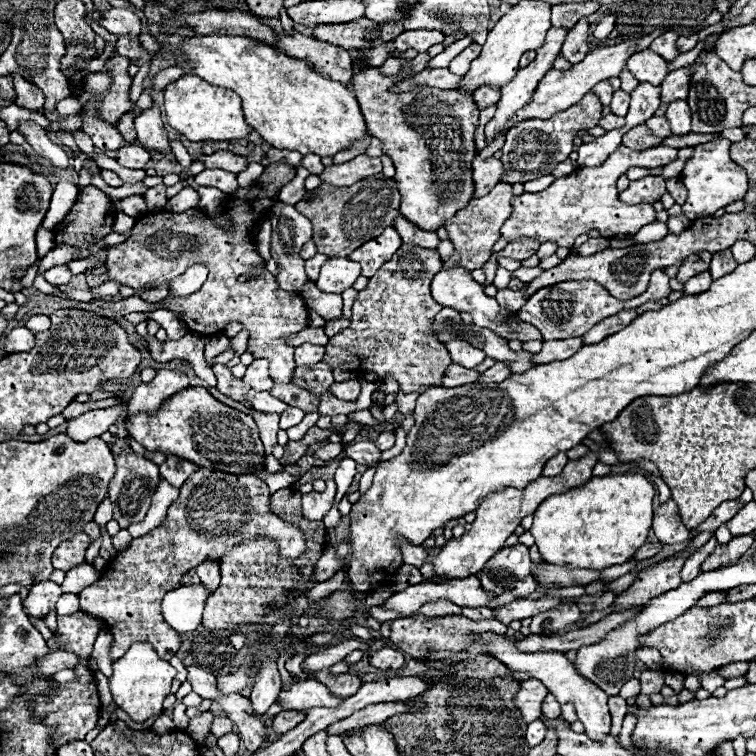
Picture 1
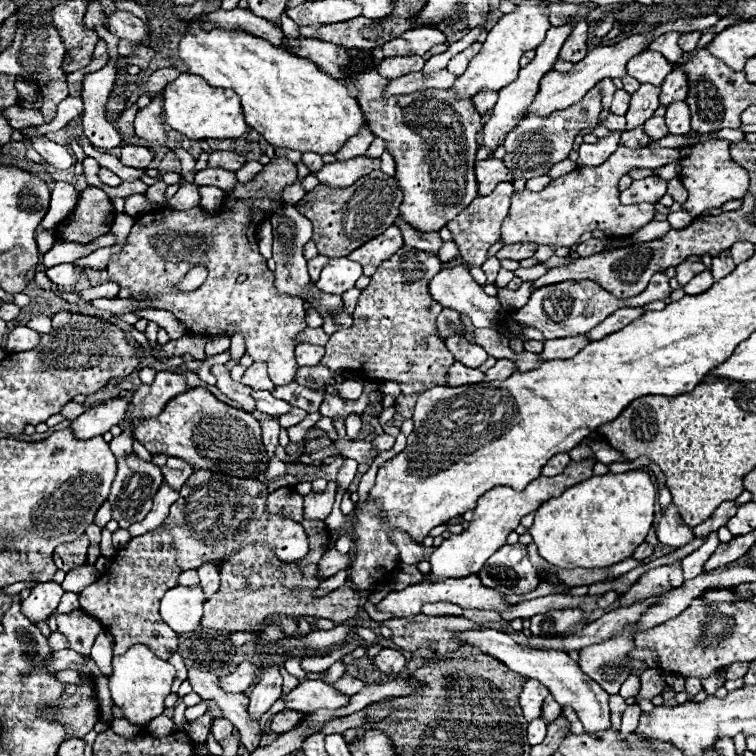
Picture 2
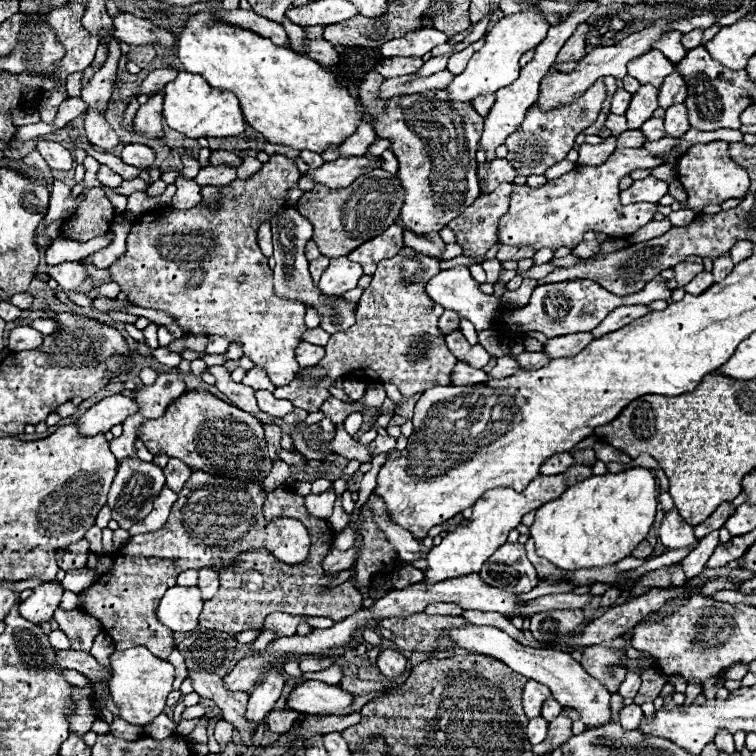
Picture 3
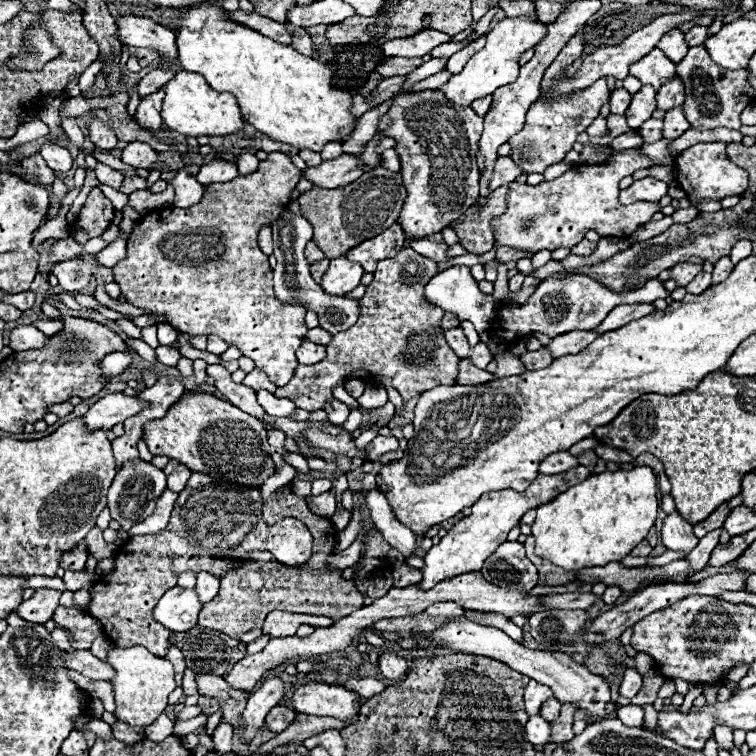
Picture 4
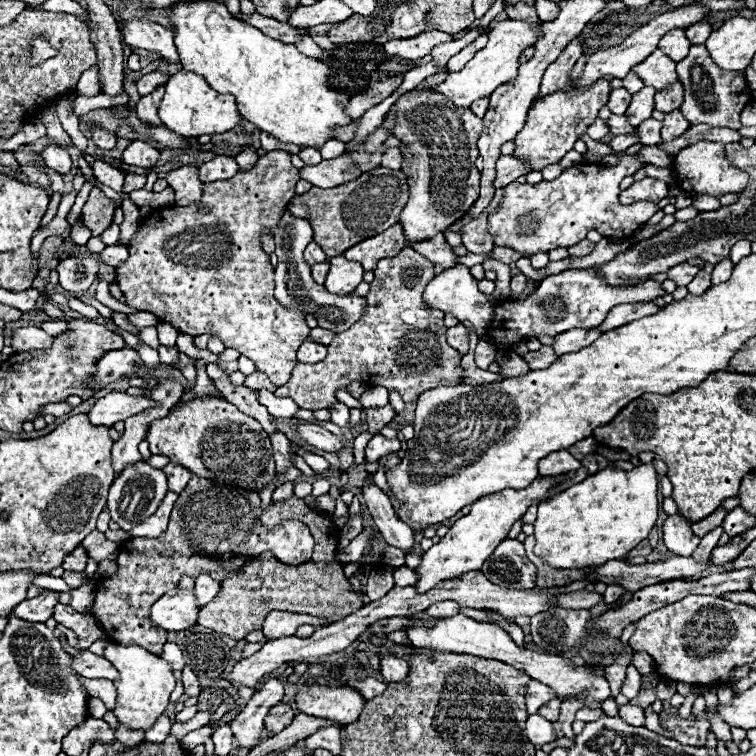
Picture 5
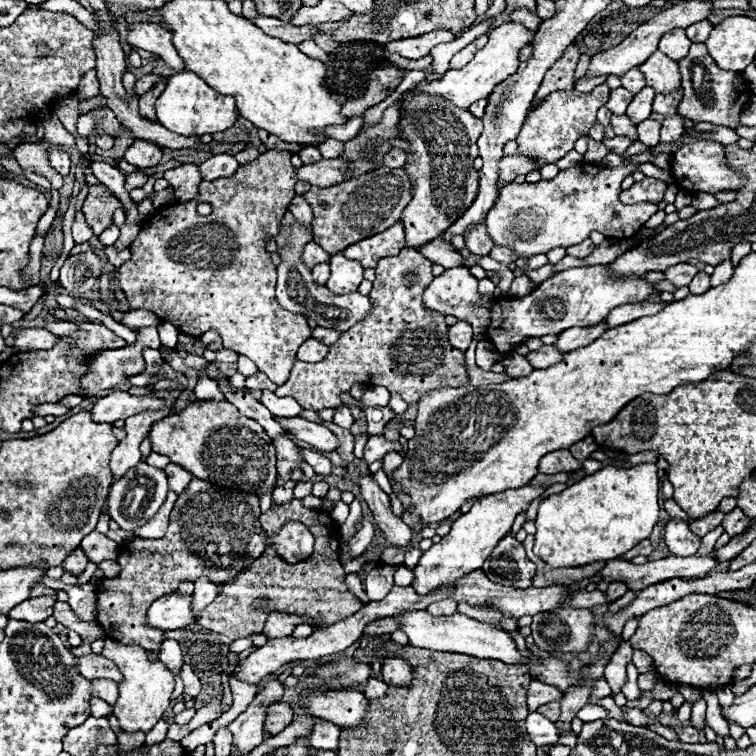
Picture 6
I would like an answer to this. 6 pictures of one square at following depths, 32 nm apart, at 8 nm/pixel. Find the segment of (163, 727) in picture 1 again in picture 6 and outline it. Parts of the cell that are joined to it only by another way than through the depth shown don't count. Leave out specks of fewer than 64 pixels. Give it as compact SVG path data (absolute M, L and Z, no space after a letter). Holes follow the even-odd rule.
M160 718L160 722L156 722L156 726L146 734L146 744L152 746L152 744L160 744L164 738L166 738L166 732L168 732L170 724L166 718Z

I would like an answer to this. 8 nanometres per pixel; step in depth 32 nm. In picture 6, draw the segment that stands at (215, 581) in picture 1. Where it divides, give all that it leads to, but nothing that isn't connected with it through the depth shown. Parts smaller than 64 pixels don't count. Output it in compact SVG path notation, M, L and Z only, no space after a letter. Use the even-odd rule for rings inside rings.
M198 578L194 582L194 614L198 616L216 596L218 596L218 584L208 578Z

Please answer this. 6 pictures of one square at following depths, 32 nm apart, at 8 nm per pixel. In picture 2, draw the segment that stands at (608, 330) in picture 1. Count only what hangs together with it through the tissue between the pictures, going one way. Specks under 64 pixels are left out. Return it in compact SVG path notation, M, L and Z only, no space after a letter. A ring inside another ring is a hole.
M620 308L620 310L616 310L604 322L600 322L598 326L594 326L588 332L588 342L596 342L596 340L600 340L600 338L604 338L604 336L608 336L608 334L612 334L612 332L628 326L628 322L640 318L642 314L644 314L642 308Z

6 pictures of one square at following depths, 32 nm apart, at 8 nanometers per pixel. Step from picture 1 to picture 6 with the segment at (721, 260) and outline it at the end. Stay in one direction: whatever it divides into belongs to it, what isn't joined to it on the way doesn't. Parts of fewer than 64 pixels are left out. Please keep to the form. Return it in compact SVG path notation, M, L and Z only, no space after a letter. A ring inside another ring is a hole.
M730 260L728 262L720 262L720 266L716 266L714 272L712 272L712 286L720 286L720 284L728 282L732 272L734 272L734 266L732 266Z

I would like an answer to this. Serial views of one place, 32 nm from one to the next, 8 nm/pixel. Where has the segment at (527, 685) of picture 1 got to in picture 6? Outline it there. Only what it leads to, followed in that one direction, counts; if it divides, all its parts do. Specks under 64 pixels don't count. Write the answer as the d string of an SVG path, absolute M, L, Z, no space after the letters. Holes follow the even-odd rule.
M532 680L530 688L528 688L528 710L536 712L542 704L558 700L558 698L562 698L562 696L554 686L548 686L548 684L542 684L538 680Z

